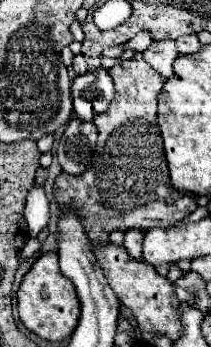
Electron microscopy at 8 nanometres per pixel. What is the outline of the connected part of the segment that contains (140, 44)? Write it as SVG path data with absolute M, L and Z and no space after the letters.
M139 33L139 35L135 35L131 41L123 43L123 47L125 47L125 49L133 49L133 51L145 51L151 43L153 43L153 39L151 39L147 33Z

